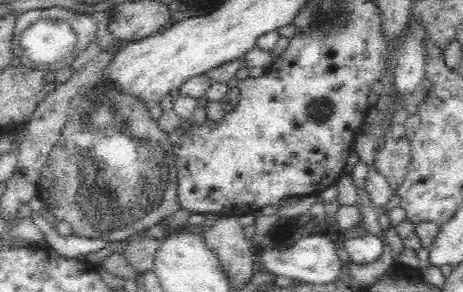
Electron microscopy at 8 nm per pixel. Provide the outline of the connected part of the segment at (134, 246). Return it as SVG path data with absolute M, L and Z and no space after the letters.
M133 235L126 241L128 245L120 251L138 272L153 270L157 249L162 245L161 239L138 237Z

